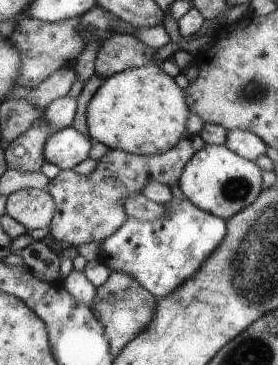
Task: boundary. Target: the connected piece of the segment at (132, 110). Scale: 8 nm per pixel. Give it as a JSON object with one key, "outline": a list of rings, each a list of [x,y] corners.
{"outline":[[[144,64],[143,66],[138,66],[135,68],[128,68],[114,75],[104,78],[101,80],[100,85],[97,87],[96,92],[93,94],[91,100],[88,102],[86,110],[86,123],[88,125],[90,136],[94,141],[102,143],[110,150],[119,149],[125,152],[130,152],[131,154],[144,154],[146,152],[150,154],[159,154],[172,149],[177,141],[181,139],[183,135],[186,134],[185,123],[189,116],[189,106],[185,98],[185,90],[178,87],[174,82],[174,78],[171,78],[169,74],[166,74],[162,69],[160,64]]]}

